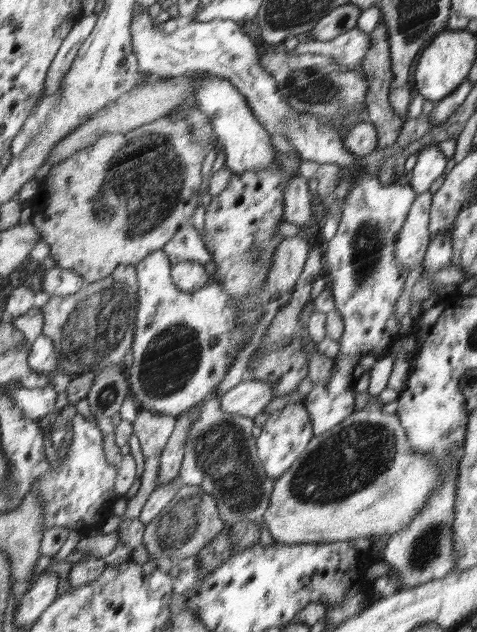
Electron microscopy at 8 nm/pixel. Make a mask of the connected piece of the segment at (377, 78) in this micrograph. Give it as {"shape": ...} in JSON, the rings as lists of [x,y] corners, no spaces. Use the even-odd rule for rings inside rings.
{"shape":[[[381,24],[368,35],[370,47],[365,54],[365,58],[361,63],[359,69],[365,77],[365,81],[368,84],[368,92],[366,97],[367,110],[369,110],[369,115],[367,121],[370,121],[378,131],[378,146],[377,149],[385,150],[387,147],[393,146],[393,143],[397,142],[399,138],[399,133],[401,132],[402,119],[398,113],[391,107],[388,95],[389,86],[392,81],[391,74],[391,61],[390,61],[390,46],[389,46],[389,34],[387,34],[387,26]]]}

